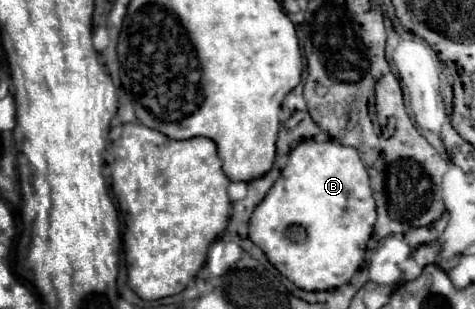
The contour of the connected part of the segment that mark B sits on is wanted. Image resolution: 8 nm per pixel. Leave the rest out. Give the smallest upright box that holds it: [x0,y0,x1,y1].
[249,139,375,291]

